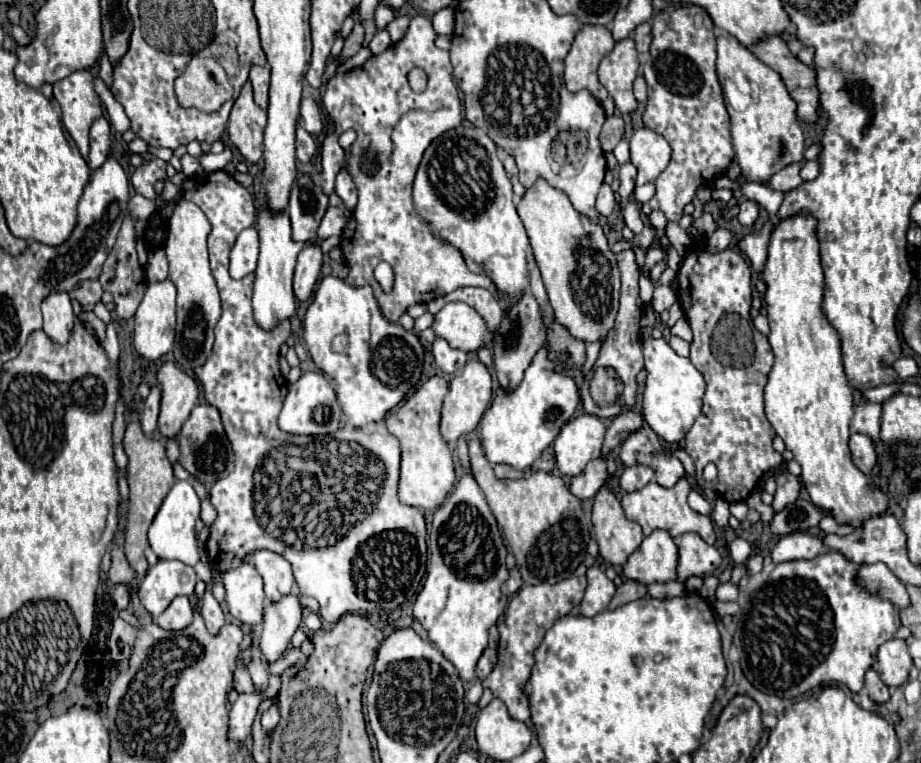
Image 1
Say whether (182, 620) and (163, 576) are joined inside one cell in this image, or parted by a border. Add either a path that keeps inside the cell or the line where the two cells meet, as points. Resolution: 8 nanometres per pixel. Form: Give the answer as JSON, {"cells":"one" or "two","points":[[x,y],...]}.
{"cells":"two","points":[[155,620],[157,620],[157,618],[172,604],[173,600],[176,600],[176,597],[189,597]]}

